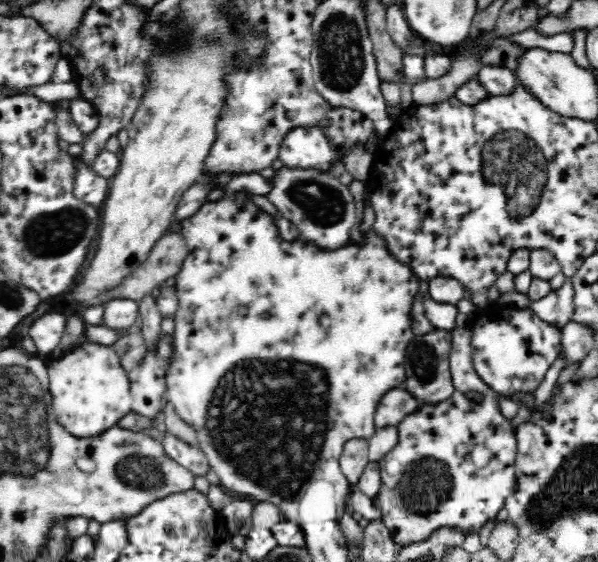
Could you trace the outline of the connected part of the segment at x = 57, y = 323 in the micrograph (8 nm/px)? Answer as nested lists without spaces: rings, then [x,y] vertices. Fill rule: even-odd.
[[[48,312],[42,318],[38,318],[30,326],[30,336],[38,346],[38,352],[44,355],[54,355],[57,351],[58,344],[62,340],[66,328],[66,316],[58,312]],[[52,352],[52,354],[50,354]]]

